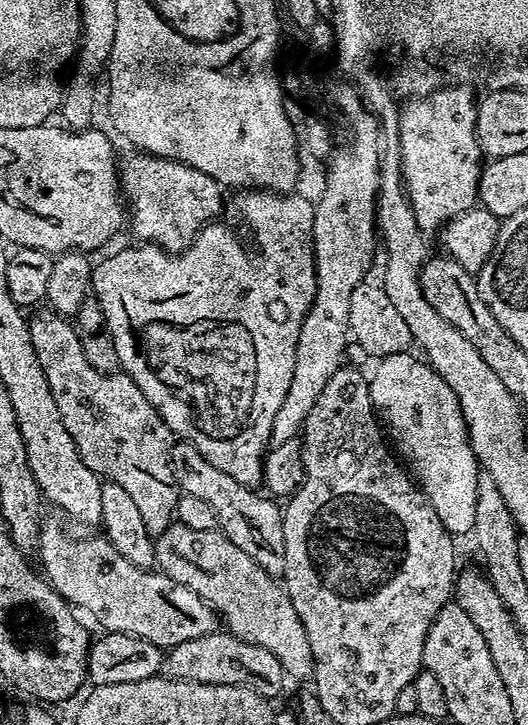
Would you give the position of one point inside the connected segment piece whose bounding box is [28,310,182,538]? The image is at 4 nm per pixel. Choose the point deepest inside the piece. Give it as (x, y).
(118, 431)

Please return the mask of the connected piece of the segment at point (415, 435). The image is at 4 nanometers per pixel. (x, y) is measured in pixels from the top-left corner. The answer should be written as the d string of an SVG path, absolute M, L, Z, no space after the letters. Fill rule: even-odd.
M411 351L390 354L375 365L376 373L370 376L372 405L395 451L428 495L442 524L453 537L467 537L478 511L478 478L482 468L468 438L468 424L454 390L431 364L412 355Z

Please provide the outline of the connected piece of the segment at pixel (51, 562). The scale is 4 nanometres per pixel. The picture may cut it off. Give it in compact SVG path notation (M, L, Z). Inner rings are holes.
M56 524L41 527L38 555L44 562L42 572L63 600L93 612L100 619L101 629L146 638L162 650L217 631L216 609L194 594L190 586L174 582L163 570L139 568L130 558L122 558L107 535L99 535L76 537Z

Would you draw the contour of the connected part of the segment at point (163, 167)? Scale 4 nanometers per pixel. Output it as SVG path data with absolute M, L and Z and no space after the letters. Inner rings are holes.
M143 150L133 151L133 156L123 157L119 165L120 186L127 203L130 205L130 228L135 239L149 244L159 244L167 252L185 252L196 240L196 235L206 224L213 223L216 216L224 208L224 196L220 193L221 181L210 174L202 174L202 170L194 170L177 160L167 160L154 156Z

